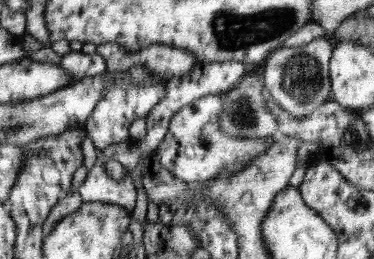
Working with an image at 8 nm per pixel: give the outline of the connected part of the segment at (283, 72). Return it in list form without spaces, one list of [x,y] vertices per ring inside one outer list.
[[[328,37],[314,39],[302,47],[280,47],[271,52],[262,73],[266,93],[272,95],[282,109],[288,110],[297,118],[307,116],[333,97],[330,76],[332,55],[334,42]]]

